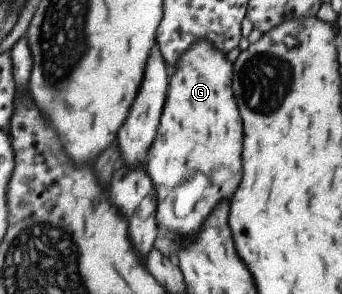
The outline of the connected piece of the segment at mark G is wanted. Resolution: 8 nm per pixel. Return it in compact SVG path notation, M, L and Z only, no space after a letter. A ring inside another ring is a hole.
M201 41L193 44L179 59L179 63L175 63L175 71L169 79L165 109L161 115L157 137L149 149L147 173L157 187L157 225L165 227L171 239L181 239L197 233L211 209L225 195L233 195L241 181L243 123L233 95L232 65L225 52L215 47L212 42ZM221 165L231 171L229 181L217 187L209 187L191 215L183 219L175 217L171 189L195 171L209 175L209 171Z

